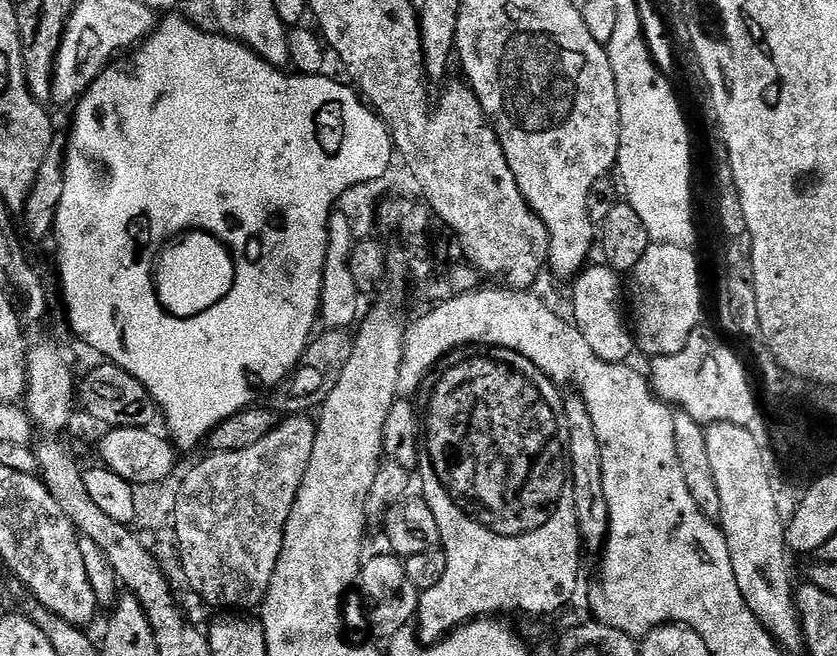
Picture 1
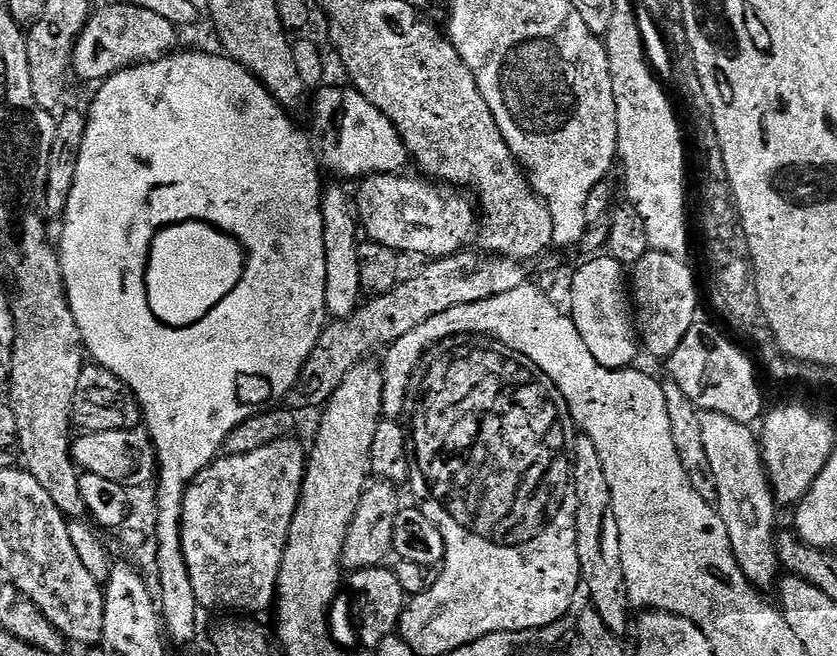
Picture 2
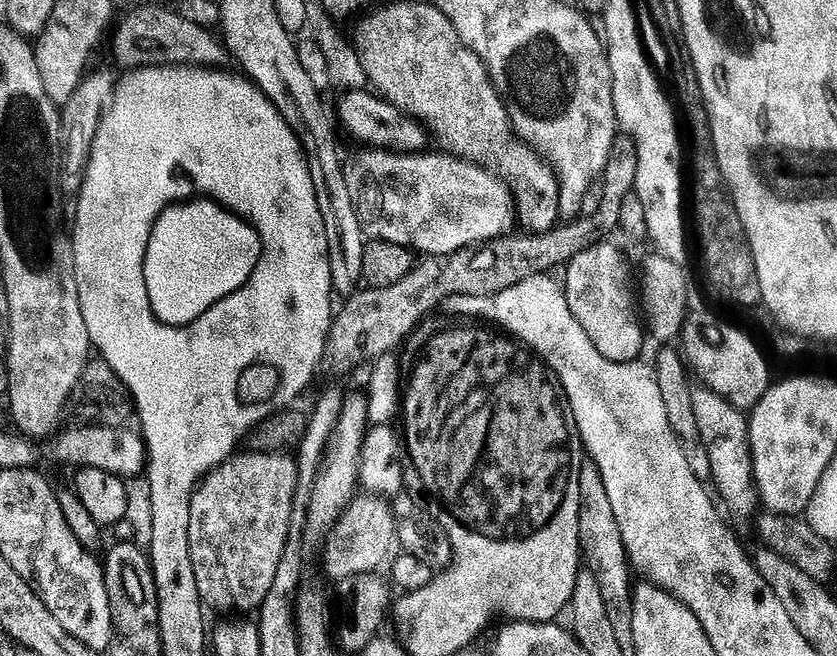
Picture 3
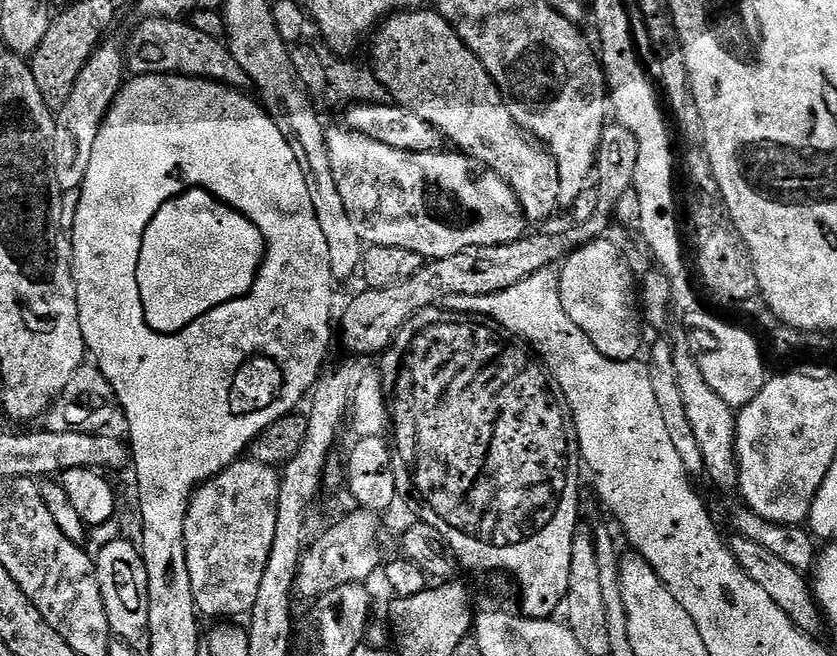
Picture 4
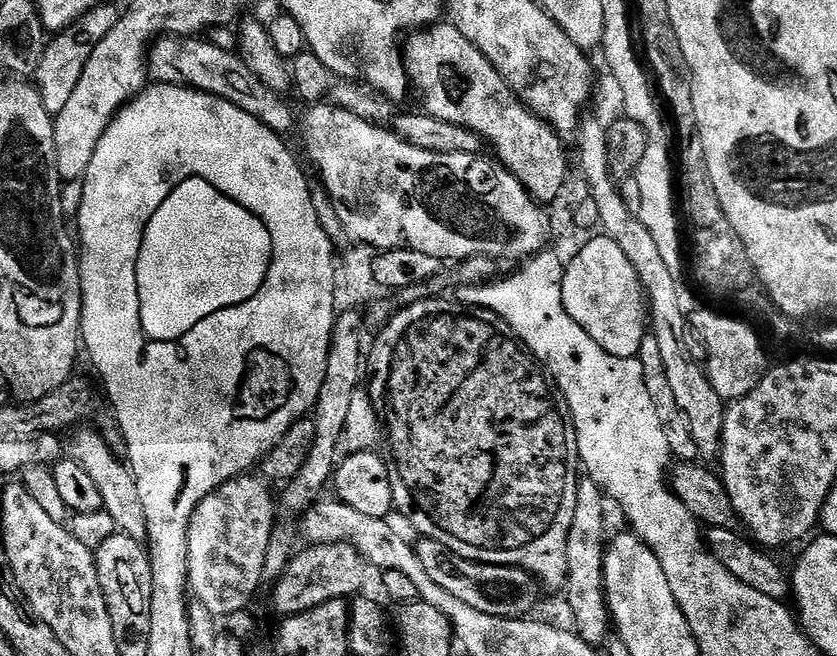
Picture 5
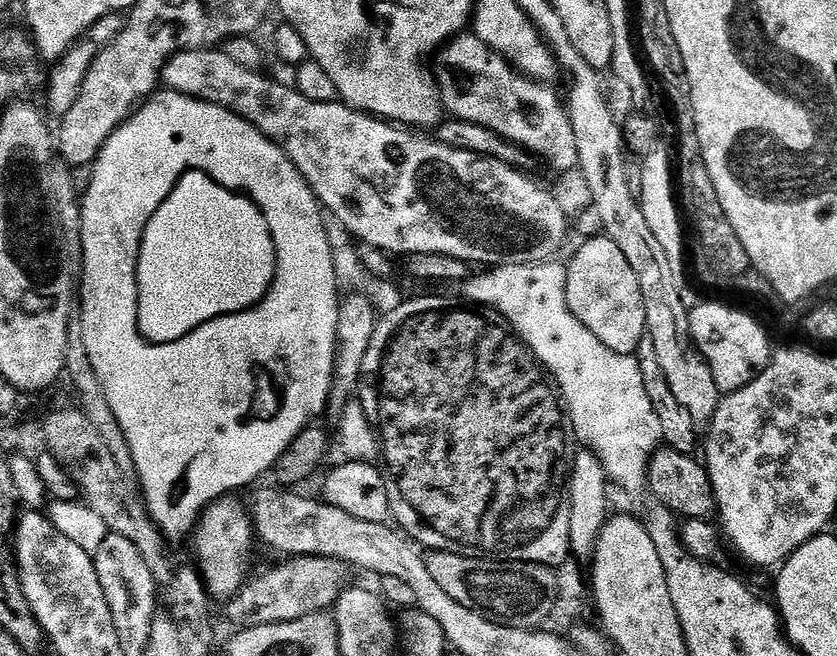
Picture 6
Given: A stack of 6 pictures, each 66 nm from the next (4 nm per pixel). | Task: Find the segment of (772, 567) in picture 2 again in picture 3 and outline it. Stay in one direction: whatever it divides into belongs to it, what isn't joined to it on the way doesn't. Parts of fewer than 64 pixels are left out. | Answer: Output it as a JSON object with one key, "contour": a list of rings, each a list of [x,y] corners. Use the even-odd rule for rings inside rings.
{"contour":[[[700,390],[700,393],[697,391],[693,395],[693,408],[694,418],[697,419],[698,440],[708,452],[712,471],[711,483],[716,484],[715,495],[718,500],[720,495],[719,503],[725,509],[728,507],[734,515],[751,521],[757,515],[758,493],[756,477],[752,475],[752,447],[748,441],[749,417],[732,404],[725,403],[720,396],[706,390]]]}

